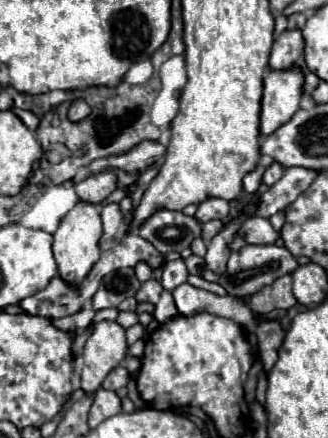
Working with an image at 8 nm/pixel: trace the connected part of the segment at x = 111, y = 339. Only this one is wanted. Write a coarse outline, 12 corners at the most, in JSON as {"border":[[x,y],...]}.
{"border":[[117,321],[93,327],[81,355],[81,389],[93,393],[127,351]]}

